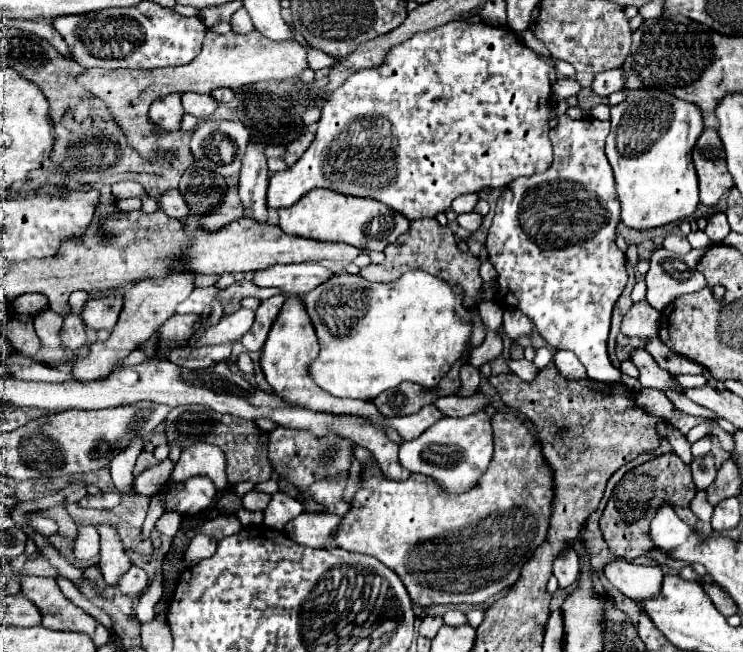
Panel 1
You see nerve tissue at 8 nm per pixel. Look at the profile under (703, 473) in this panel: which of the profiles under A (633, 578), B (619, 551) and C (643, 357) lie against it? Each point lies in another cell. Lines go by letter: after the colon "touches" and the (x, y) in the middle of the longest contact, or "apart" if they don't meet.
A: apart
B: touches (693, 477)
C: apart

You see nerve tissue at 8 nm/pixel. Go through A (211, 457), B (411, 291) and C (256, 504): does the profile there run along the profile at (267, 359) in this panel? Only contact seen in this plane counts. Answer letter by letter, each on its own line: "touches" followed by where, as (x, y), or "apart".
A: apart
B: touches (315, 358)
C: apart

